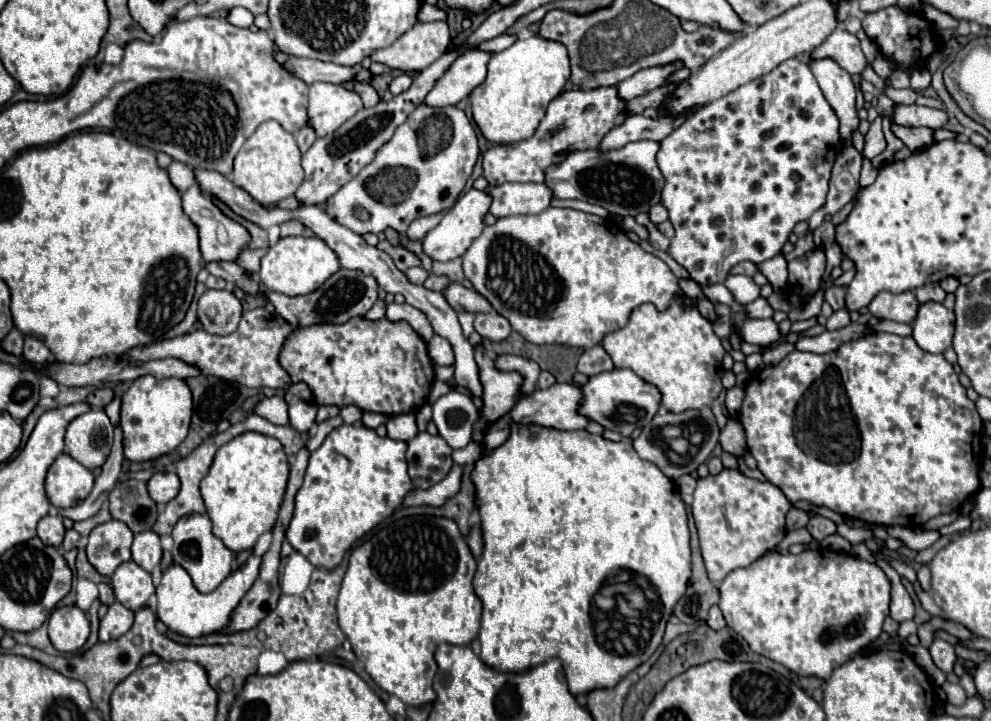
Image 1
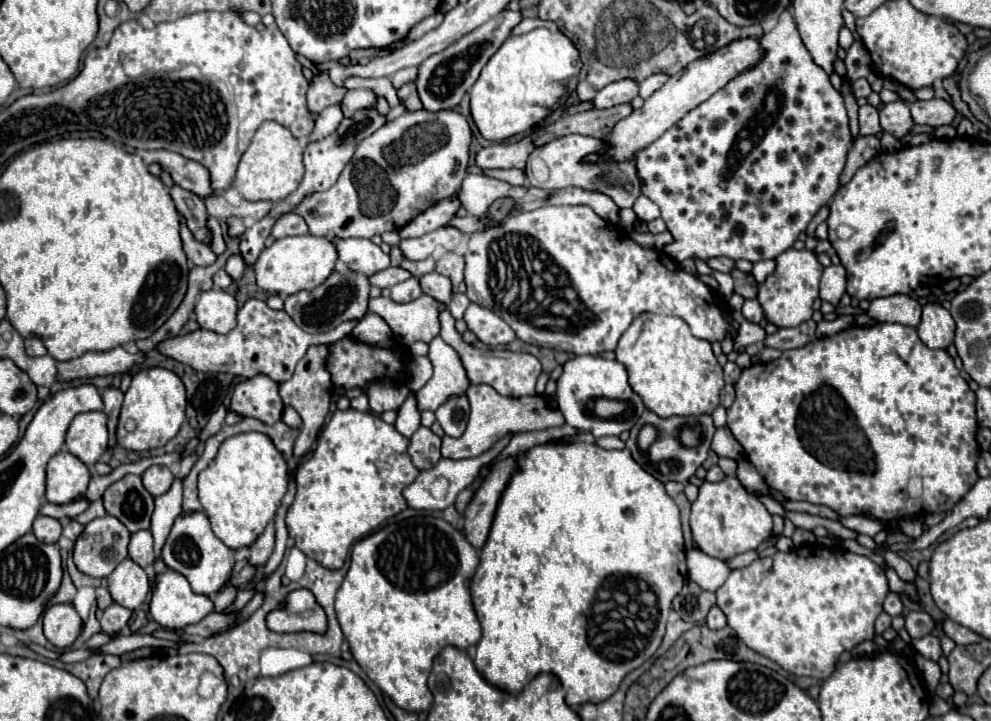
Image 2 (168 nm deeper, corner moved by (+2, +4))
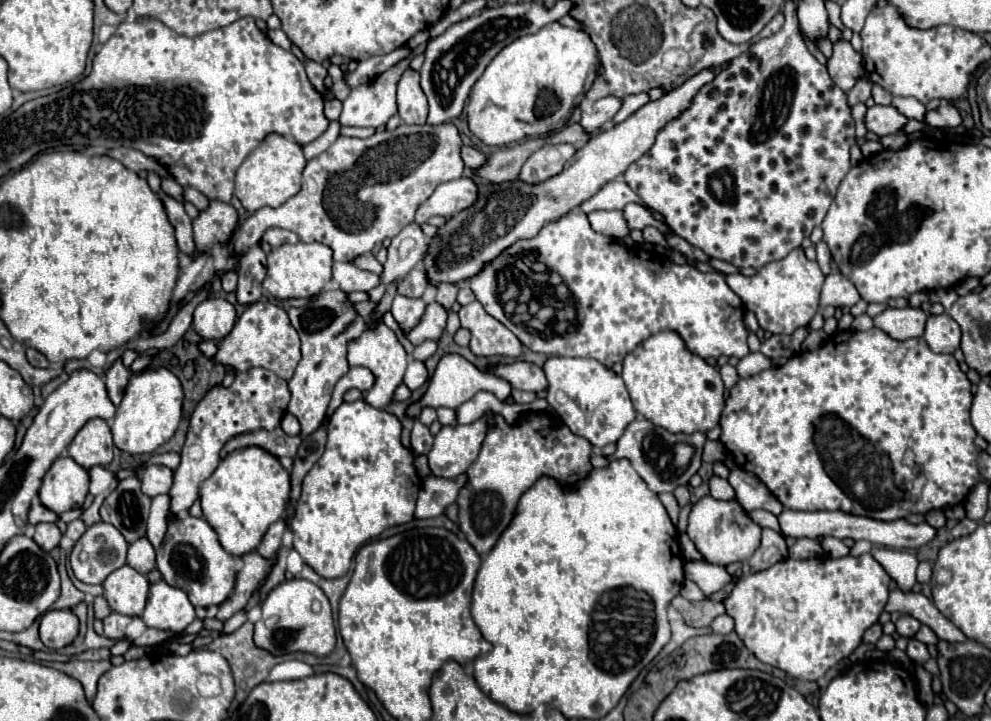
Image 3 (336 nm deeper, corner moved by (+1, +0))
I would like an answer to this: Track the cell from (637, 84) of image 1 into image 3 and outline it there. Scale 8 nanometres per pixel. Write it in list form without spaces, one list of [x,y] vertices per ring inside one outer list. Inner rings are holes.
[[[606,96],[602,100],[596,100],[590,112],[582,112],[580,126],[590,134],[600,130],[604,124],[608,124],[614,118],[614,114],[620,110],[620,104],[622,104],[622,100],[614,98],[614,96]]]

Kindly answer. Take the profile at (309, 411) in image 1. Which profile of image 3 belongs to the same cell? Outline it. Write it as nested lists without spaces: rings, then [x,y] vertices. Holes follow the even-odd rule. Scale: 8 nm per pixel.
[[[284,414],[280,426],[282,426],[282,430],[284,430],[288,436],[298,436],[298,434],[300,434],[300,424],[298,424],[298,420],[296,420],[294,416],[290,416],[290,414]]]

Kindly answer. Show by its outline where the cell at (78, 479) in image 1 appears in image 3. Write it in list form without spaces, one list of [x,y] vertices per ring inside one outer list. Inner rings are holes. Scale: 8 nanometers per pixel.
[[[58,458],[42,478],[38,490],[40,502],[60,514],[72,508],[80,508],[88,496],[88,470],[76,464],[72,458]]]

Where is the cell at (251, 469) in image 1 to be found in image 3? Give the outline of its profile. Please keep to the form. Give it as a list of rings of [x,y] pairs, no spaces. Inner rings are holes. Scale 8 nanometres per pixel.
[[[244,448],[228,454],[214,474],[200,486],[200,502],[206,522],[216,530],[222,548],[232,556],[244,556],[260,544],[270,524],[284,516],[290,498],[290,476],[276,456],[262,448]]]

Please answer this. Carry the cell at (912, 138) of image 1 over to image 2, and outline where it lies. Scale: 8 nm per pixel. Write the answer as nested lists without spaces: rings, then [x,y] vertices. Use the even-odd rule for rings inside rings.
[[[905,102],[885,104],[885,108],[879,110],[879,118],[881,118],[883,130],[889,132],[889,134],[893,134],[895,138],[903,138],[913,128],[909,106]]]

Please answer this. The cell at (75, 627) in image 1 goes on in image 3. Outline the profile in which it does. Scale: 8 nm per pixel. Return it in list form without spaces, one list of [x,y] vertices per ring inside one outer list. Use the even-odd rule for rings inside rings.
[[[48,610],[40,618],[40,640],[46,648],[58,650],[78,636],[78,618],[72,610]]]

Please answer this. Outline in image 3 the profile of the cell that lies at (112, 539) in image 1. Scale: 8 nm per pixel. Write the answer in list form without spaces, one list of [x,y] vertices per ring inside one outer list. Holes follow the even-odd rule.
[[[98,522],[76,542],[70,554],[72,572],[84,584],[102,584],[110,572],[126,564],[126,548],[128,542],[112,524]]]

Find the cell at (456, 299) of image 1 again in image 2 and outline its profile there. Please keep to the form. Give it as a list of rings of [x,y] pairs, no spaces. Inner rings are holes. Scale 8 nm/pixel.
[[[437,272],[425,274],[419,278],[421,280],[421,288],[427,296],[433,296],[437,302],[441,304],[449,304],[451,296],[453,296],[453,284],[447,276],[441,276]]]

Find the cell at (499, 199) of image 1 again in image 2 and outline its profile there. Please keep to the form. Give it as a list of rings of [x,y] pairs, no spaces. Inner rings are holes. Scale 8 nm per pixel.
[[[477,172],[469,174],[463,180],[461,188],[457,190],[461,206],[465,206],[467,212],[473,216],[487,214],[493,200],[511,198],[511,200],[519,202],[525,194],[527,194],[527,186],[513,186],[509,182],[487,178],[487,176],[477,174]]]

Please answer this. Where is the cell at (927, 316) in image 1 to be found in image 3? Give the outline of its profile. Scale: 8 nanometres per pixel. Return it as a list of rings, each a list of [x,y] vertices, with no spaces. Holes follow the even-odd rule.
[[[948,314],[928,316],[924,338],[932,352],[954,354],[954,350],[960,346],[960,326]]]

